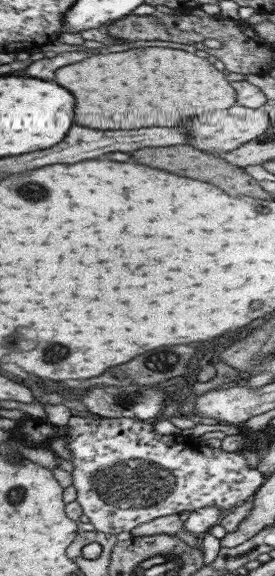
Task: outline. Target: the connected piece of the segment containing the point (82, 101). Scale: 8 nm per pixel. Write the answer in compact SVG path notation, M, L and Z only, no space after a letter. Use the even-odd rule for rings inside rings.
M140 47L120 53L90 55L78 63L56 69L56 83L74 91L74 121L90 129L138 129L138 127L174 127L196 113L228 109L236 103L234 89L208 59L180 49Z

